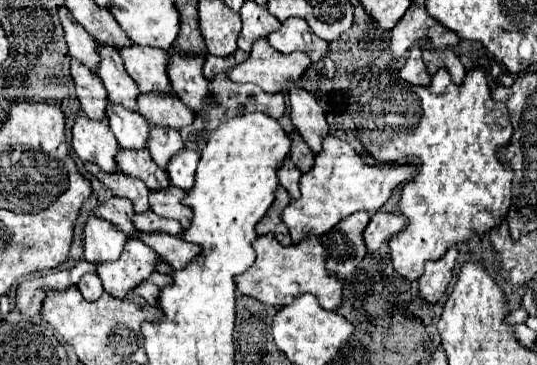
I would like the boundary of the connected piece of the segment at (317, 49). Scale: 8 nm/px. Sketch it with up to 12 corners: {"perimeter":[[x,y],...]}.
{"perimeter":[[299,17],[283,21],[265,39],[279,53],[303,51],[313,63],[329,43]]}

